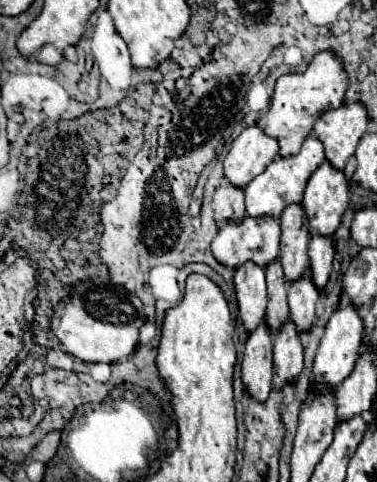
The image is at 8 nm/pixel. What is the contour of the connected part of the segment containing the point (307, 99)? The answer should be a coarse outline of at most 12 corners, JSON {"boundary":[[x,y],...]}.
{"boundary":[[334,49],[276,81],[264,131],[280,155],[300,151],[320,113],[344,103]]}

